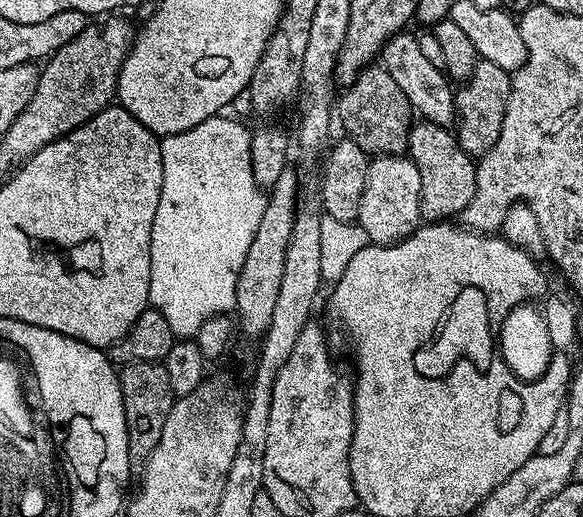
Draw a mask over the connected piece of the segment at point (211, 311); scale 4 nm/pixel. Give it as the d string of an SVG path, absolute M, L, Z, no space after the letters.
M227 114L210 116L208 120L189 130L162 137L161 162L163 163L161 202L157 202L157 214L153 218L153 234L151 235L149 304L161 314L165 314L165 322L169 322L169 330L173 330L176 338L194 338L197 330L201 330L201 326L205 326L205 322L209 322L209 318L230 313L235 308L237 278L241 274L241 266L245 266L245 254L249 254L249 246L253 243L253 234L257 234L257 226L261 223L261 214L265 214L267 196L264 189L259 187L251 165L251 132L241 121L230 120Z

